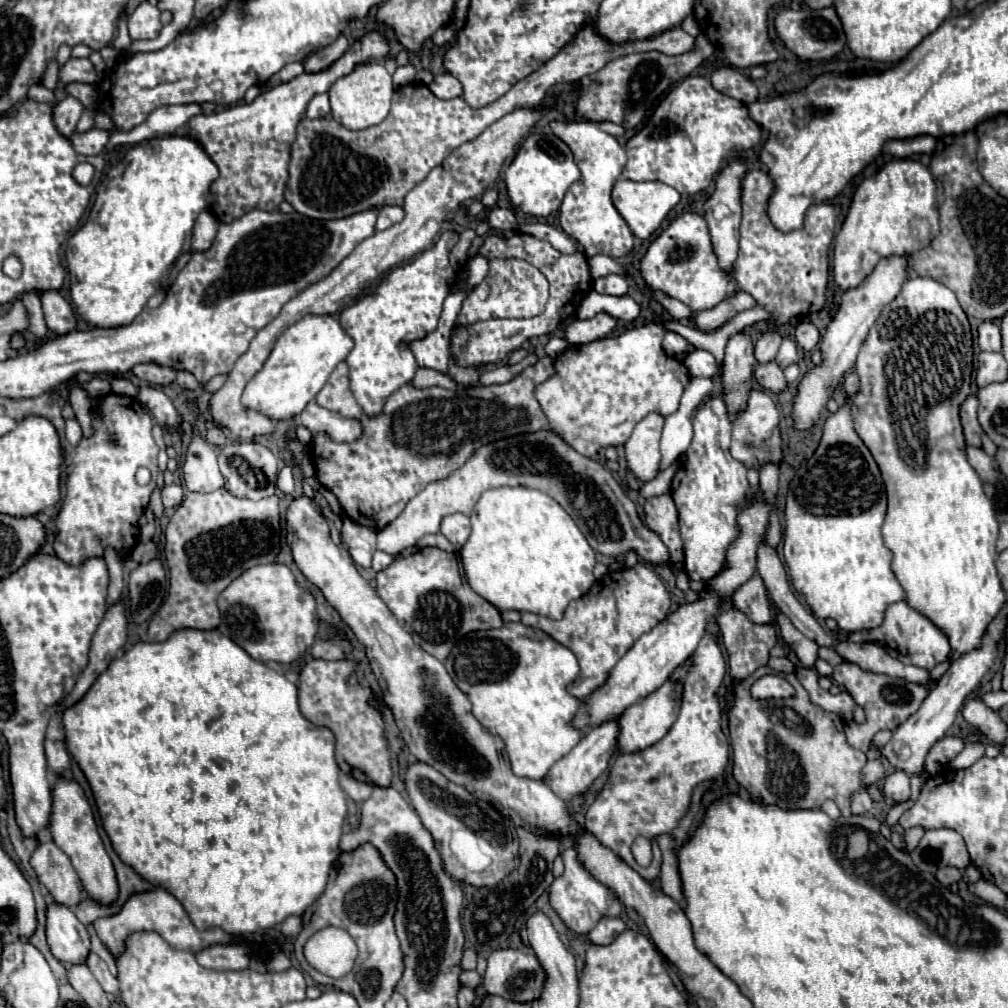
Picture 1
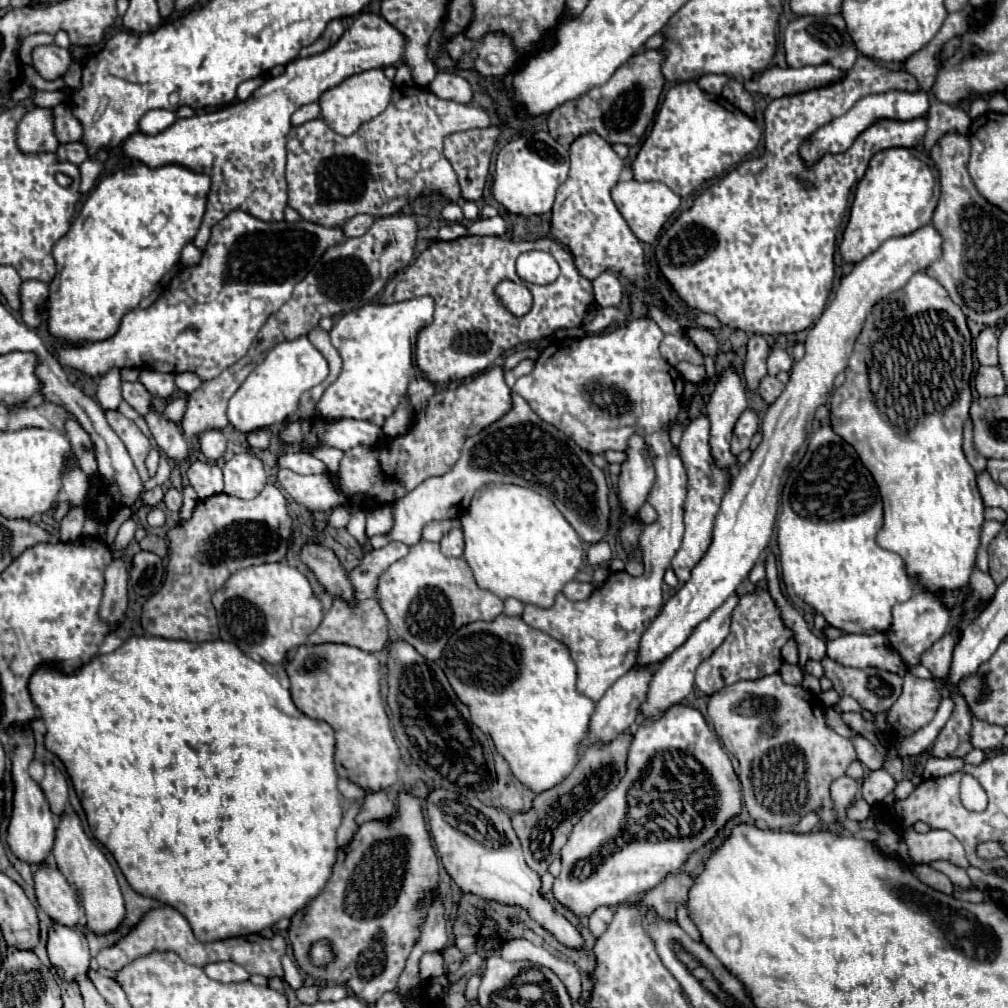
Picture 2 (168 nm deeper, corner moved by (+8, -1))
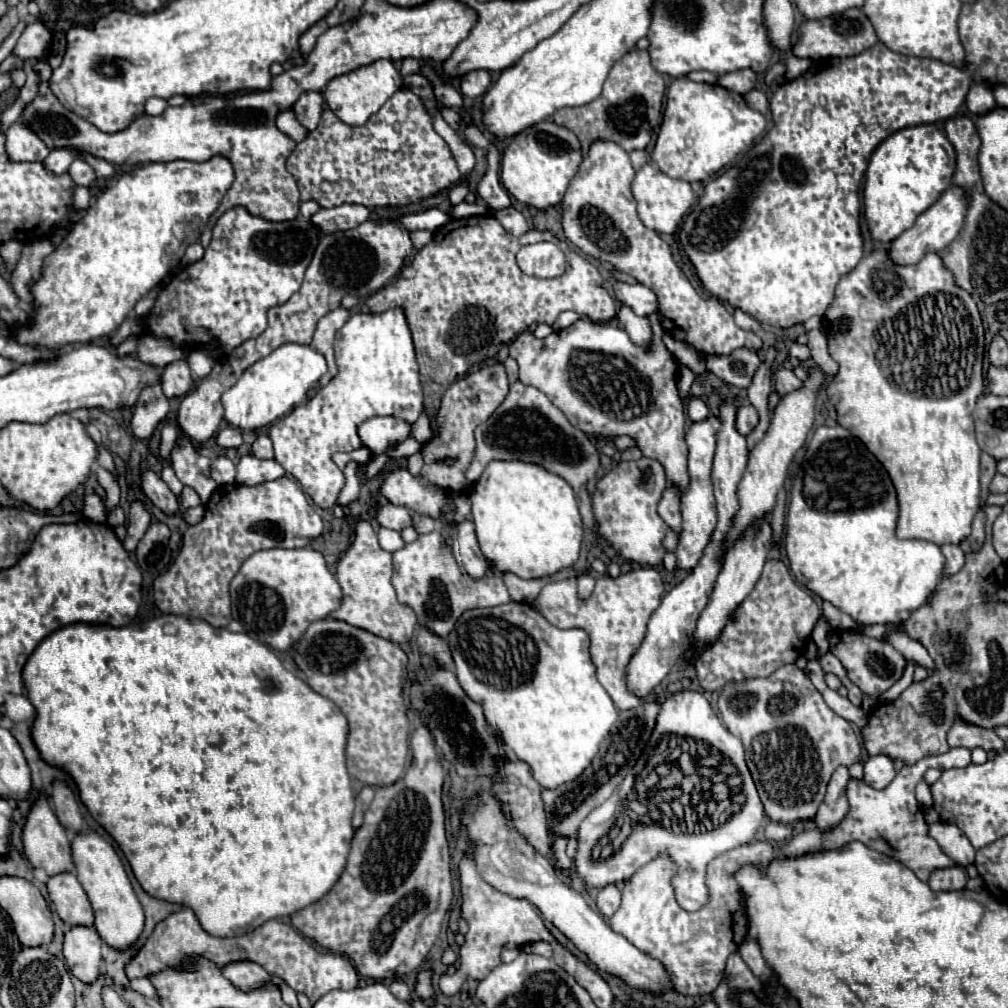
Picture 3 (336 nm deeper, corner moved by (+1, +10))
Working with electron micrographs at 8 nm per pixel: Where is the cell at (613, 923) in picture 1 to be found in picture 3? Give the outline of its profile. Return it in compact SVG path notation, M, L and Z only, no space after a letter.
M605 886L603 890L599 890L599 896L597 896L597 908L603 916L613 916L615 910L619 908L621 904L621 892L617 890L617 886Z

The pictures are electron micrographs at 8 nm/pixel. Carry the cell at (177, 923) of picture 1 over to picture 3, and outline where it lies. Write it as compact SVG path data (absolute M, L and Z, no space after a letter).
M183 908L179 912L169 914L165 920L161 920L155 926L155 930L151 932L151 936L147 938L147 942L129 960L129 964L125 966L125 974L129 978L143 978L143 976L149 976L153 972L167 968L167 966L181 964L183 956L189 956L189 954L201 954L201 956L209 958L211 962L215 962L219 968L227 962L253 960L253 962L261 964L269 974L281 976L295 992L307 994L307 998L311 1002L317 1002L323 994L327 994L329 990L335 990L335 988L353 990L359 982L355 968L351 966L349 960L345 960L345 956L317 952L303 936L299 936L299 932L293 926L289 926L281 920L269 920L263 926L259 926L243 936L215 938L201 928L201 924L191 908Z

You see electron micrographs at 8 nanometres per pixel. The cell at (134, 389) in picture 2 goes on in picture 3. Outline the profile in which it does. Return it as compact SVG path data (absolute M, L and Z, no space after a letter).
M149 384L141 390L137 406L135 406L135 414L131 420L131 428L133 434L137 438L151 438L155 426L165 420L169 412L169 400L163 394L159 384Z

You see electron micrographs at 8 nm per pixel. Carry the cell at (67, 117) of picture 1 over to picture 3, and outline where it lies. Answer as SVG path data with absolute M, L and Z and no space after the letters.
M19 120L7 130L7 154L19 162L43 162L49 156L47 144L29 128L27 122Z

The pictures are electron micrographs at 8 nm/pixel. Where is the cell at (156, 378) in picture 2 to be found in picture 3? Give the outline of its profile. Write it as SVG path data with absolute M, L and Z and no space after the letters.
M175 360L161 370L161 386L167 398L185 396L193 386L193 376L187 360Z

